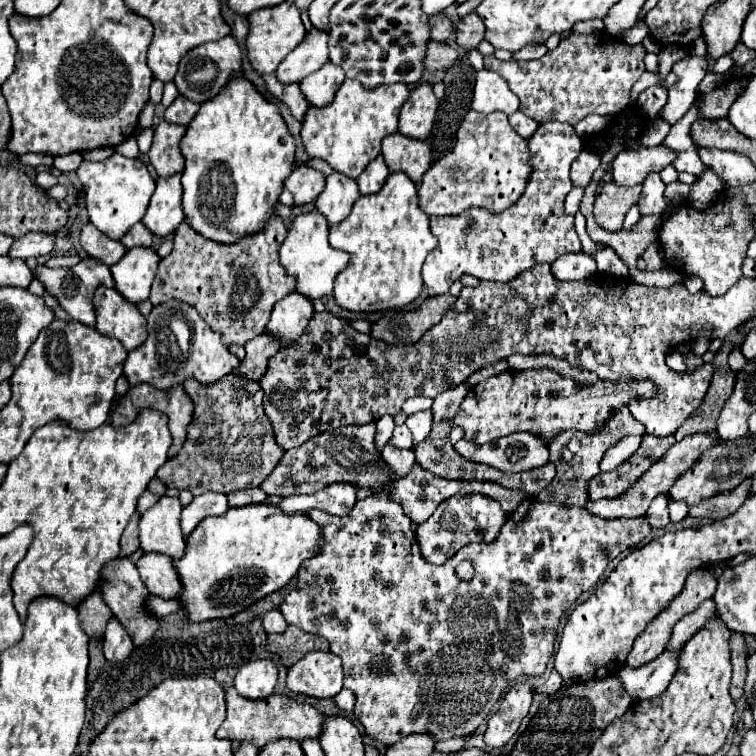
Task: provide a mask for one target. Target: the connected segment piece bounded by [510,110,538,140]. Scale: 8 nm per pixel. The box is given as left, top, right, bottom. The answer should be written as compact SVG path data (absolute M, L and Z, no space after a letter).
M520 110L510 116L510 124L516 130L516 134L522 136L524 140L532 138L532 132L536 132L536 128L538 128L538 124L534 120L530 120L528 116L524 116Z

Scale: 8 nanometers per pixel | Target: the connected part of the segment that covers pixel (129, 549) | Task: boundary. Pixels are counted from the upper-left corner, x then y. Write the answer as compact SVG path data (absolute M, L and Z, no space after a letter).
M134 512L132 514L132 520L128 522L128 528L122 534L118 558L130 558L140 548L140 540L138 540L138 520L140 520L140 514Z

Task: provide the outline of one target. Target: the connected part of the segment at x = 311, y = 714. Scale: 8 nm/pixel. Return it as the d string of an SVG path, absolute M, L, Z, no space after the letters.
M224 688L226 690L226 704L228 704L228 714L222 726L216 732L216 738L226 738L226 740L238 740L238 742L250 742L258 750L264 748L264 744L280 738L290 738L296 742L302 742L306 738L320 738L320 732L324 730L324 716L308 706L300 704L288 696L268 696L268 700L244 700L234 688Z

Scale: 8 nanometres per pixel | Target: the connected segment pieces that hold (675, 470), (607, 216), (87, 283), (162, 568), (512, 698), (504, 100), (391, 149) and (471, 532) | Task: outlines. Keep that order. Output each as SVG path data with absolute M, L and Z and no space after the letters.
M694 434L694 436L686 436L682 442L676 442L662 460L658 460L626 494L612 498L612 500L596 500L596 502L588 502L584 506L586 512L592 512L598 518L604 520L612 520L612 518L640 518L646 514L650 502L658 496L658 494L668 494L670 486L688 470L692 468L692 464L696 464L696 460L700 460L700 456L704 454L704 450L708 450L710 446L716 446L718 440L710 434Z
M604 184L602 194L594 202L594 218L606 230L620 230L622 220L632 204L638 202L640 186L620 188L616 184Z
M86 258L82 262L78 262L76 266L72 268L46 268L46 266L38 266L36 268L36 278L44 284L46 290L50 290L60 306L78 322L86 324L86 326L94 326L96 322L96 314L94 314L94 304L92 304L92 298L94 298L94 292L96 288L102 284L102 286L112 286L114 288L114 280L110 276L110 268L106 264L100 264L98 260L92 260L92 258Z
M148 554L136 562L140 578L154 596L164 600L180 596L180 576L172 568L172 560L164 554Z
M516 682L508 694L504 696L500 710L488 720L488 728L484 732L484 742L490 748L502 748L508 744L508 740L518 732L518 726L522 718L528 714L532 704L532 690Z
M480 70L474 86L472 110L476 112L494 112L500 110L504 114L512 114L518 110L518 96L510 92L504 78L496 72Z
M398 132L382 140L382 156L390 172L404 172L414 180L414 184L420 184L424 172L428 172L432 164L428 142L412 140Z
M466 494L466 496L452 496L444 500L436 512L416 528L416 540L420 544L420 554L424 560L440 566L448 556L454 556L456 550L472 544L472 542L492 542L500 534L504 520L508 514L500 508L500 504L488 496L480 494Z

